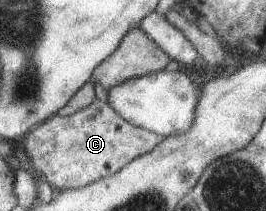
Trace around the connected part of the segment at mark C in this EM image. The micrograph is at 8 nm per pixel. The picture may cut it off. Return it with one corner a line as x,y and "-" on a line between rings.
95,99
69,116
51,116
23,137
22,147
31,159
30,168
55,192
81,188
114,175
131,159
150,151
161,137
124,121
106,102

